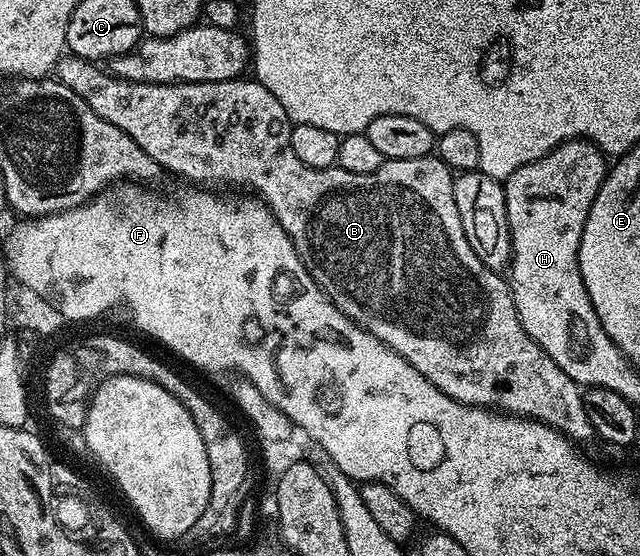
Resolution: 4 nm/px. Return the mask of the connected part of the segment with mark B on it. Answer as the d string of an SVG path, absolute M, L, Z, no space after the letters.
M65 55L61 57L54 70L55 80L60 81L66 87L74 91L95 111L106 119L106 123L114 123L118 131L130 135L154 163L158 163L161 170L177 173L180 177L185 177L188 183L196 187L220 187L216 185L237 185L237 190L251 191L259 197L270 212L276 216L278 223L290 235L294 247L299 251L300 257L304 260L304 266L308 273L316 280L320 290L325 293L342 311L342 315L354 322L358 327L362 327L370 335L382 339L386 347L398 351L414 371L426 375L438 391L450 395L460 405L478 405L481 407L491 407L497 411L503 411L513 417L526 417L529 421L540 421L544 425L554 427L563 437L569 437L574 443L580 441L593 440L596 437L594 427L590 419L586 416L586 407L584 406L584 394L581 386L577 385L530 335L526 335L526 327L518 319L518 311L514 307L511 288L503 276L497 270L486 267L478 255L470 247L466 239L466 231L462 231L462 219L458 215L458 203L454 203L454 173L449 169L445 161L440 160L439 156L429 155L419 157L418 159L398 159L397 161L385 160L383 165L378 167L378 171L370 171L370 175L354 175L350 171L333 167L331 169L315 169L306 167L294 155L294 147L290 147L290 135L292 134L293 121L286 115L286 110L282 108L282 103L262 87L262 83L255 79L237 79L226 82L132 82L125 78L116 77L109 72L107 68L101 67L97 62L87 61L81 57Z

